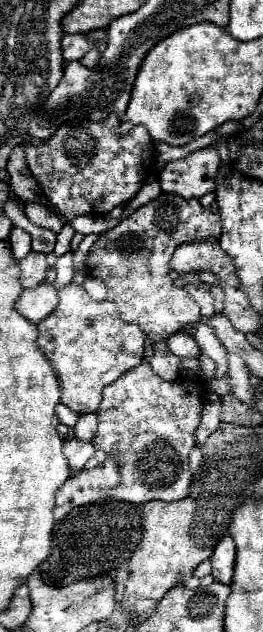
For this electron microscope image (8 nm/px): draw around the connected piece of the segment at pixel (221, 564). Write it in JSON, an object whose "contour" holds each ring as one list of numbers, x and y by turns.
{"contour":[[224,535,220,543,216,545,216,551,210,557,212,563,212,577,220,583,230,583,232,571,234,571,234,559,236,559,236,547,230,535]]}

